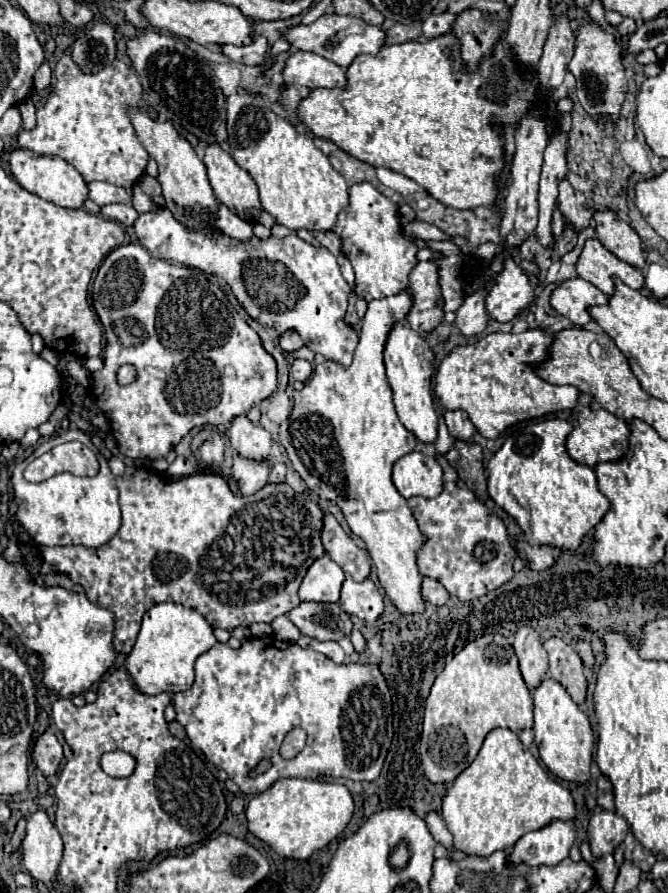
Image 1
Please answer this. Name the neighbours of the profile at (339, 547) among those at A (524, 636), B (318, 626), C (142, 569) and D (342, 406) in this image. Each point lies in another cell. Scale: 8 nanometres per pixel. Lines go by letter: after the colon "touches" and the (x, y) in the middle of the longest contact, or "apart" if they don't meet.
A: apart
B: apart
C: touches (321, 532)
D: touches (369, 555)

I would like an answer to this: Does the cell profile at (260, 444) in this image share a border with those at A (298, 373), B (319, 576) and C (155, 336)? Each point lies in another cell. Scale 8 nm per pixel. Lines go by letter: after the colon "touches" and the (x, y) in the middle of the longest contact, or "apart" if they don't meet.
A: apart
B: apart
C: touches (235, 416)

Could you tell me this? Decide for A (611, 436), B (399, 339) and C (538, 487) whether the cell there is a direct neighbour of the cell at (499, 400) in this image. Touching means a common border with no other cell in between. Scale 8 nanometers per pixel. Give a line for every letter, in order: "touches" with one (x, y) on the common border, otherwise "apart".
A: touches (577, 402)
B: touches (433, 383)
C: touches (527, 419)

